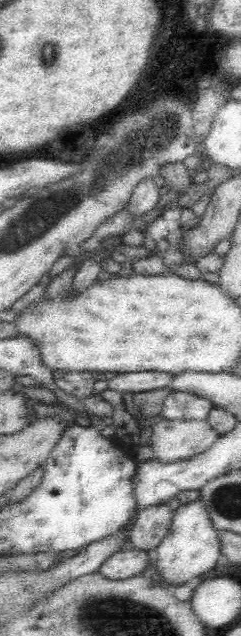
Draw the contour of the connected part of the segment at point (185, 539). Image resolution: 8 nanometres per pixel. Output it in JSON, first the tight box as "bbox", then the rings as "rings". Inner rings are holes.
{"bbox":[152,496,221,590],"rings":[[[202,496],[176,508],[168,534],[152,552],[157,557],[156,570],[164,580],[168,580],[170,590],[214,568],[221,554],[219,533],[214,529],[214,521],[210,519],[208,509],[201,498]]]}

